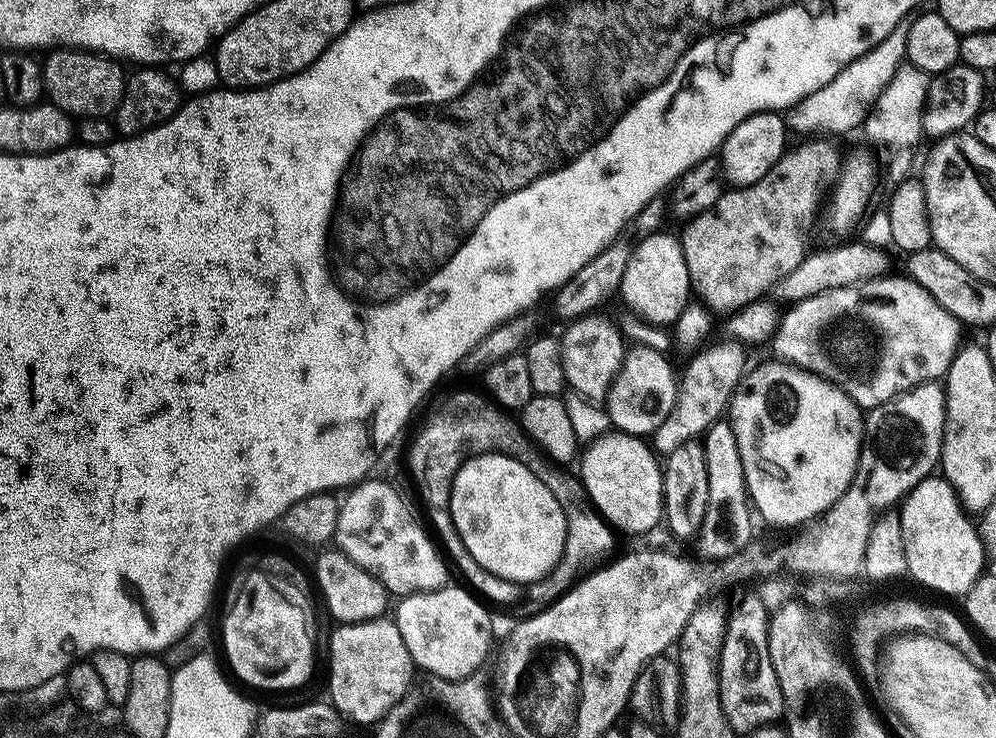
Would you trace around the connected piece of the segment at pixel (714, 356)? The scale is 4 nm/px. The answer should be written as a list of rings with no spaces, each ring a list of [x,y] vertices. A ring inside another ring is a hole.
[[[724,340],[719,347],[712,346],[698,353],[681,371],[675,410],[652,435],[653,449],[662,456],[674,452],[688,441],[701,437],[711,425],[719,421],[729,407],[732,393],[743,379],[745,347],[733,340]]]

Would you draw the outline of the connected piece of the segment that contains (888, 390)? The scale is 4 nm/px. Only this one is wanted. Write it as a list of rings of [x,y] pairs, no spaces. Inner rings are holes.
[[[910,278],[903,279],[866,280],[855,286],[826,290],[791,305],[788,313],[785,311],[779,317],[770,347],[780,355],[777,357],[783,363],[829,380],[864,410],[878,407],[880,400],[895,401],[901,392],[907,392],[909,388],[939,381],[947,375],[962,344],[962,325],[945,308],[938,306],[926,290]]]

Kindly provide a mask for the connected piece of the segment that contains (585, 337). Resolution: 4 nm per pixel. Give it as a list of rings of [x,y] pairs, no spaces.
[[[590,314],[585,318],[577,318],[567,325],[562,335],[562,354],[566,384],[575,395],[586,400],[600,402],[612,389],[620,368],[624,365],[626,355],[625,337],[615,323],[599,320],[598,315]]]

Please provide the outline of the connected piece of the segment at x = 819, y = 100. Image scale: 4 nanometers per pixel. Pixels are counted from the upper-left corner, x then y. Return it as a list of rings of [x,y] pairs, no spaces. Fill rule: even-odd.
[[[901,24],[891,31],[890,35],[872,48],[867,54],[852,60],[850,66],[844,67],[840,74],[826,84],[821,90],[816,90],[806,99],[802,99],[786,114],[787,127],[792,131],[812,134],[821,132],[839,136],[854,128],[859,129],[863,120],[871,111],[877,97],[885,90],[894,74],[904,62],[906,55],[908,26]]]

